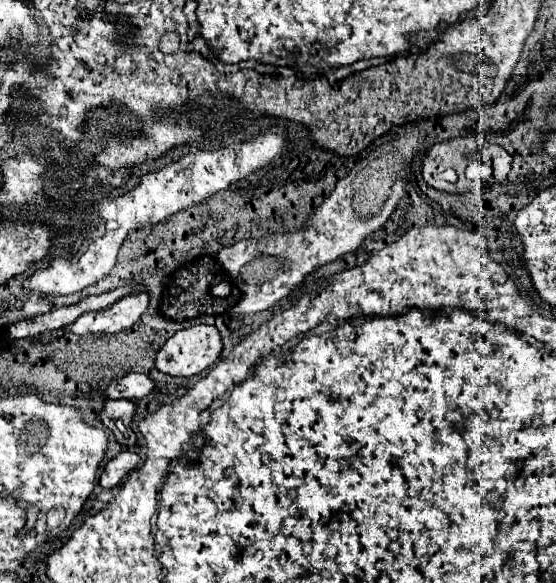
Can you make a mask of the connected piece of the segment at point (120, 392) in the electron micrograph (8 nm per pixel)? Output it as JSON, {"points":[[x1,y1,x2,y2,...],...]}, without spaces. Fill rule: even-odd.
{"points":[[131,372,131,374,111,382,107,392,105,392,105,398,109,398,109,400,117,400,117,398,137,400,137,398,147,396,153,388,155,388,155,384,153,384,153,380,147,374]]}

